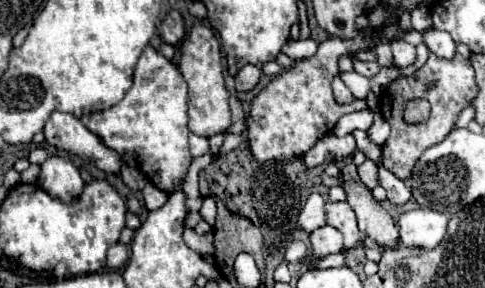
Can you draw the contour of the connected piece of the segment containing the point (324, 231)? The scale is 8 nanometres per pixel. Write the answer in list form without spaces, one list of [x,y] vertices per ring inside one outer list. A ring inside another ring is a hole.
[[[322,226],[310,234],[312,242],[312,260],[310,266],[314,266],[320,258],[340,252],[342,250],[342,234],[332,226]]]

